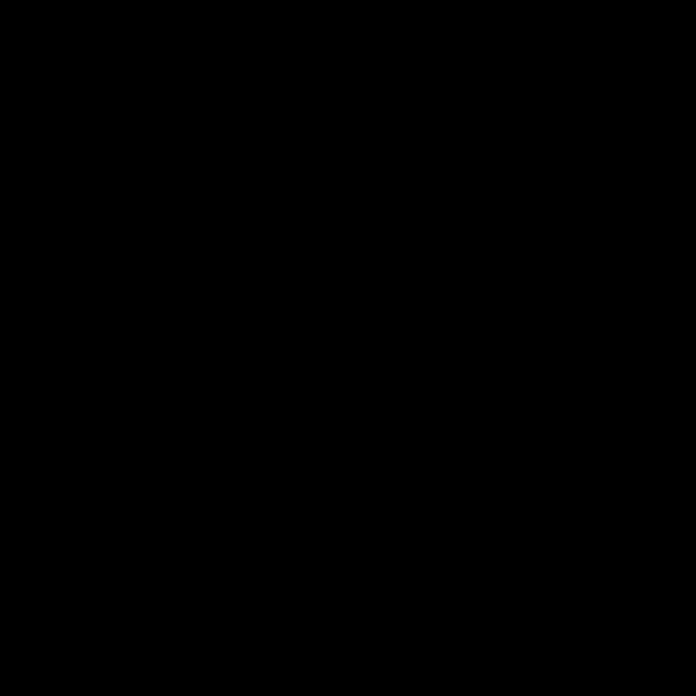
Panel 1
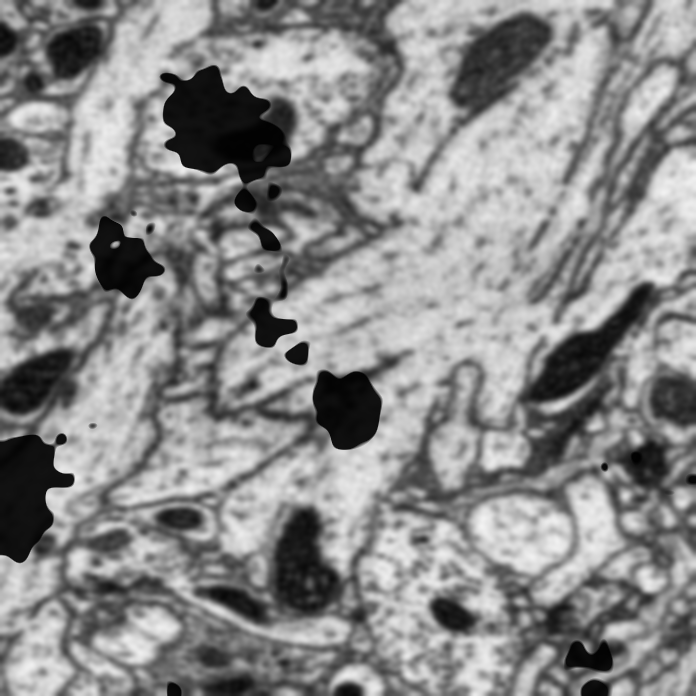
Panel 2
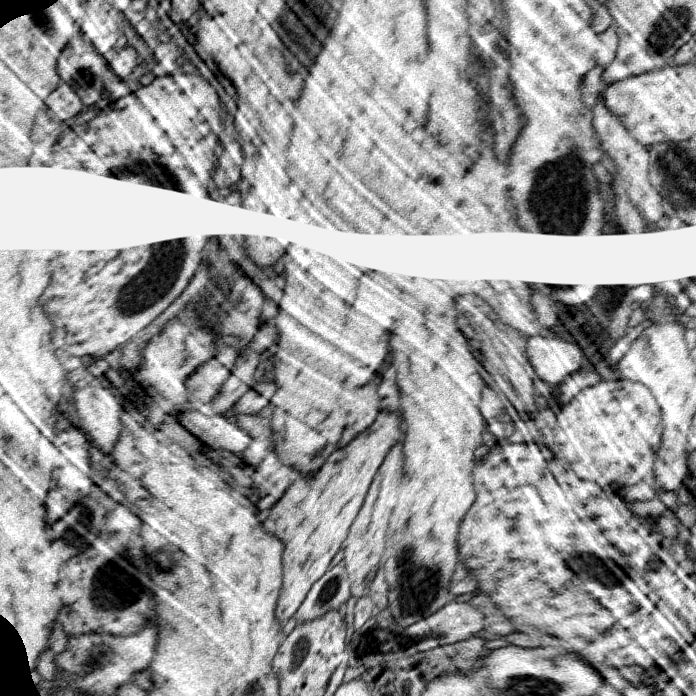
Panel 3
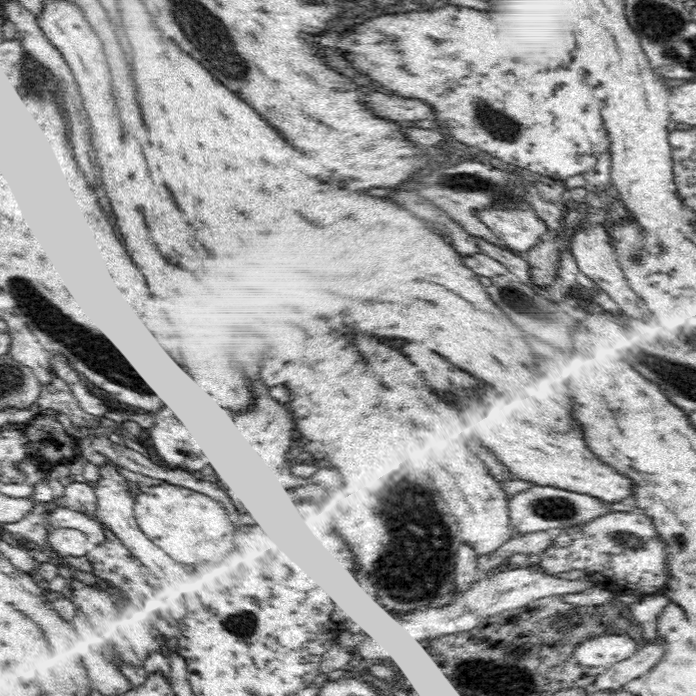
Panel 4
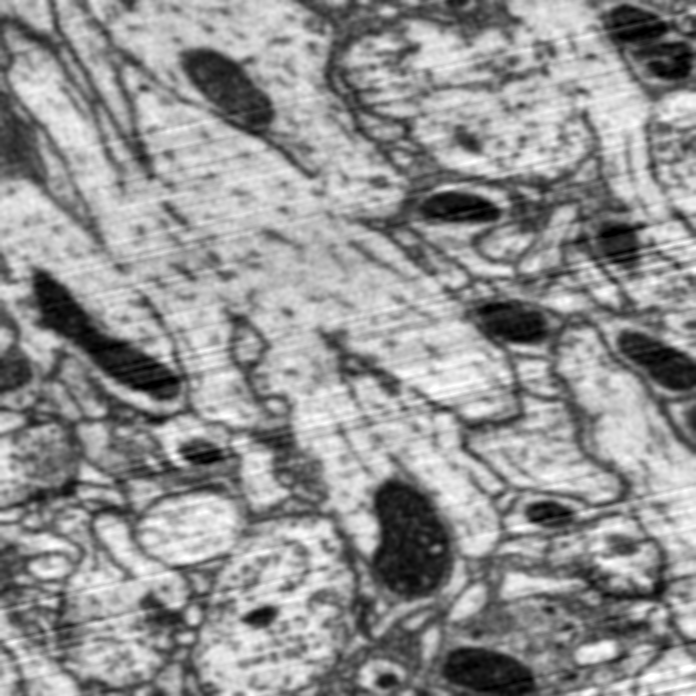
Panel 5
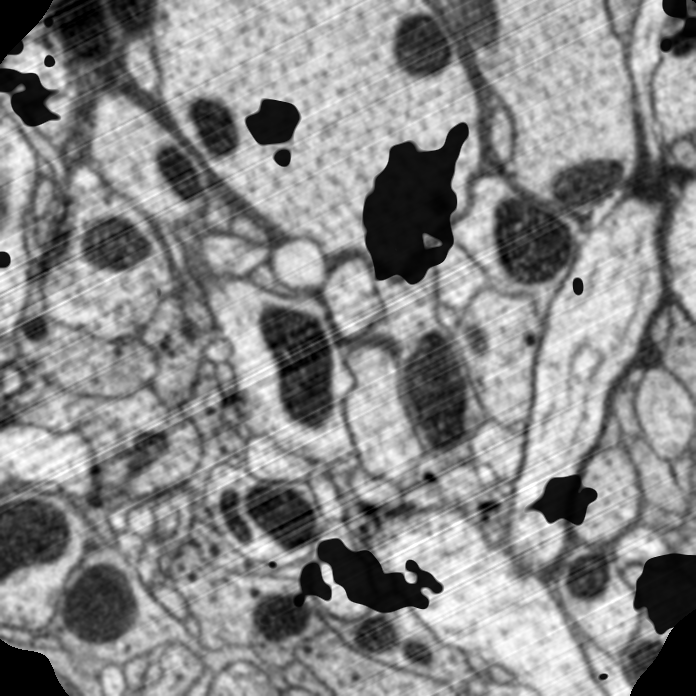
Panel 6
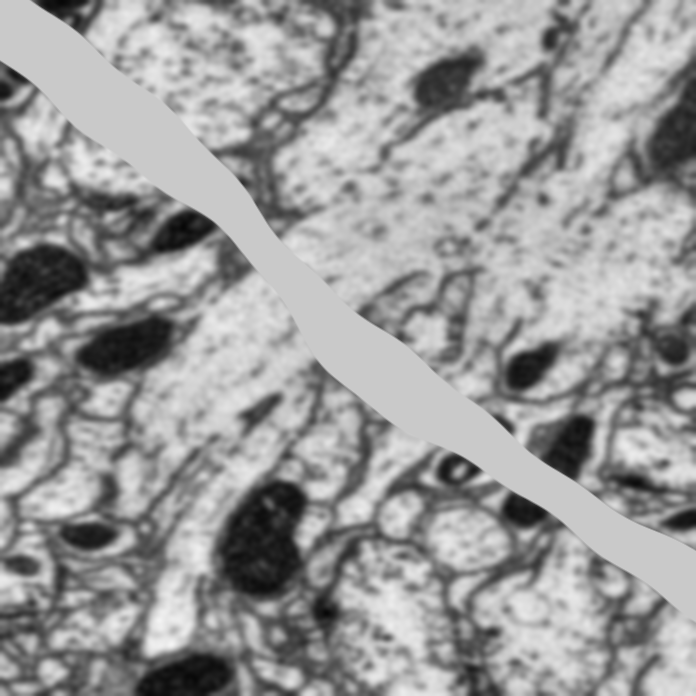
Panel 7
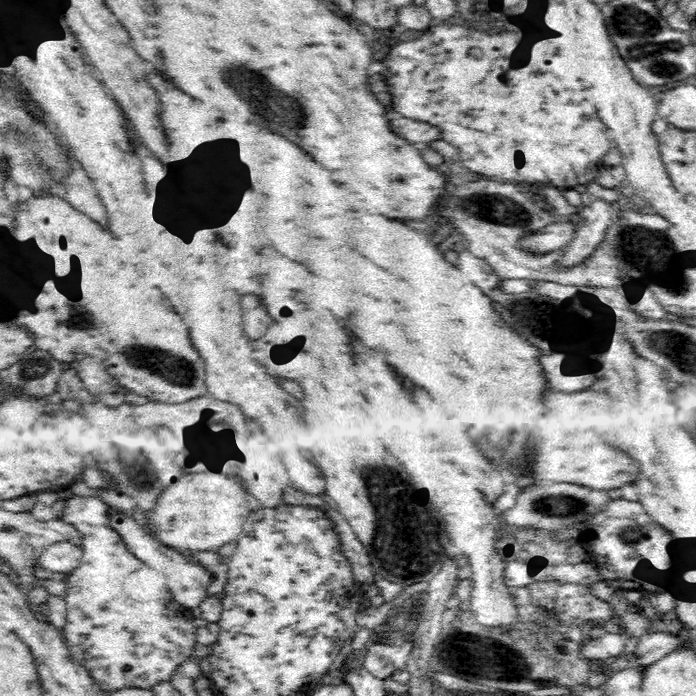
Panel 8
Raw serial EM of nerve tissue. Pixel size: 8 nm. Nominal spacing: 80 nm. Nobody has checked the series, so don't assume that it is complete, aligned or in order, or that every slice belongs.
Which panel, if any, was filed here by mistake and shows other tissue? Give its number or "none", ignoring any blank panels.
6

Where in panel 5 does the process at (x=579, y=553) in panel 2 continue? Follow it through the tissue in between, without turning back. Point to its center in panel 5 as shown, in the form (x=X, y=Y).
(x=173, y=592)

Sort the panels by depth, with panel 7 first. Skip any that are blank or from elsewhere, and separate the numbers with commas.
7, 8, 5, 4, 2, 3

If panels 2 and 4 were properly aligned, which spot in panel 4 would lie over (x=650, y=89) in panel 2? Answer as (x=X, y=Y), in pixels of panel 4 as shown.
(x=71, y=40)

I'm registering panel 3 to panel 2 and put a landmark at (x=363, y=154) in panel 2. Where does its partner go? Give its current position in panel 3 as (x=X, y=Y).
(x=230, y=189)

